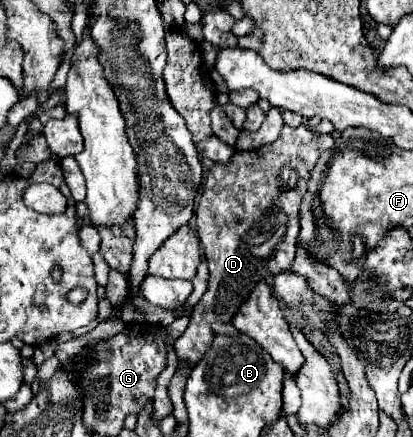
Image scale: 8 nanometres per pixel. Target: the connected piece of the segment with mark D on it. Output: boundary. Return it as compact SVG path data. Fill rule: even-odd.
M285 125L281 129L279 139L271 145L259 147L259 153L257 151L235 153L231 163L227 165L215 163L209 169L203 195L195 209L195 223L197 223L195 231L203 249L203 257L209 267L209 287L199 299L199 303L193 307L187 331L175 341L175 353L179 357L179 363L187 361L189 367L193 367L203 357L203 353L211 347L211 341L215 337L215 333L211 331L211 323L213 321L229 323L231 317L239 311L239 305L247 299L247 295L261 277L287 271L287 267L295 259L295 239L299 235L299 205L307 191L309 171L315 167L321 151L331 147L333 147L331 135L315 135L305 125L297 129Z

